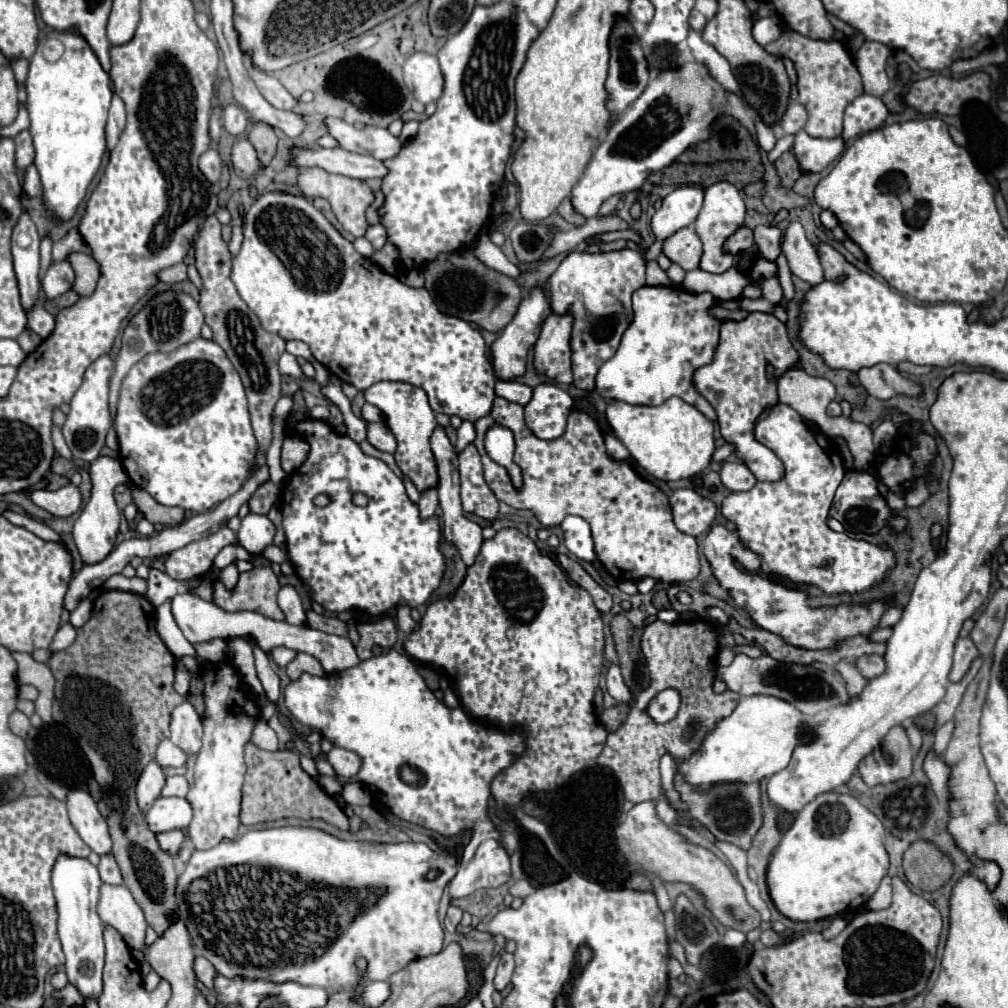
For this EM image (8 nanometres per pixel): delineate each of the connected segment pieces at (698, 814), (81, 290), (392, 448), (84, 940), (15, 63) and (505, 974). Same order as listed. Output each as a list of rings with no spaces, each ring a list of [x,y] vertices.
[[[676,774],[674,786],[682,794],[682,800],[688,802],[690,816],[698,818],[718,840],[732,842],[732,844],[740,846],[742,850],[750,848],[752,836],[762,826],[760,786],[756,782],[754,784],[720,784],[720,786],[710,788],[706,794],[700,794],[690,784],[686,784],[680,774]]]
[[[72,254],[68,256],[70,264],[76,270],[76,282],[74,282],[74,290],[80,296],[90,296],[98,284],[100,278],[100,268],[98,262],[92,256],[86,254]]]
[[[384,422],[368,424],[368,442],[382,452],[390,452],[390,454],[396,452],[396,438]]]
[[[60,856],[56,860],[52,872],[52,886],[58,904],[58,934],[62,940],[62,948],[66,954],[64,972],[68,982],[76,986],[76,990],[86,1000],[98,1000],[102,994],[102,968],[104,968],[104,924],[96,912],[98,894],[100,894],[100,874],[98,868],[92,866],[84,858]]]
[[[26,58],[12,60],[12,70],[14,70],[14,74],[16,74],[18,86],[22,86],[24,80],[26,80],[26,72],[28,72],[28,60],[26,60]]]
[[[504,952],[500,956],[500,962],[498,962],[498,970],[496,970],[496,978],[494,978],[494,986],[496,990],[504,990],[512,978],[512,972],[514,972],[514,956]]]

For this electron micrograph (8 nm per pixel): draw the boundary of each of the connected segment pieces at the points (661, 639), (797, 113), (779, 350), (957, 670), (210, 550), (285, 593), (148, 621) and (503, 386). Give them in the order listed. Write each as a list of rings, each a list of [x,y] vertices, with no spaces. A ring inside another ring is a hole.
[[[656,620],[644,628],[642,652],[650,670],[650,686],[648,690],[640,692],[622,726],[614,732],[608,732],[604,750],[596,758],[600,766],[606,766],[614,772],[624,790],[624,796],[632,804],[656,800],[660,794],[664,794],[658,770],[662,754],[670,752],[676,760],[688,758],[694,750],[700,748],[706,732],[718,720],[730,716],[740,700],[736,692],[712,692],[718,654],[718,630],[712,630],[704,622],[666,624]],[[666,688],[676,688],[682,696],[682,704],[674,720],[666,724],[654,724],[654,720],[646,716],[646,704],[650,702],[650,692],[660,692]]]
[[[790,102],[784,116],[782,116],[782,120],[780,120],[780,126],[786,134],[796,134],[798,130],[804,128],[806,118],[808,118],[806,108],[800,102]]]
[[[750,312],[744,320],[740,320],[740,322],[736,322],[736,320],[722,320],[720,322],[720,340],[718,340],[718,348],[714,350],[714,358],[712,358],[712,362],[710,364],[706,364],[706,366],[702,366],[702,368],[698,368],[696,372],[694,372],[694,376],[692,376],[692,382],[694,382],[694,388],[712,404],[712,408],[714,408],[714,412],[716,412],[716,418],[718,418],[718,426],[720,426],[720,434],[722,434],[722,438],[726,440],[726,442],[730,442],[732,446],[734,446],[734,454],[750,468],[750,472],[756,476],[756,480],[762,480],[762,482],[774,482],[774,480],[780,480],[782,476],[784,476],[784,466],[782,466],[782,460],[770,450],[770,448],[766,448],[764,444],[760,444],[758,440],[756,440],[756,436],[754,436],[754,426],[756,426],[756,420],[758,420],[758,416],[766,410],[766,408],[772,408],[772,406],[776,406],[778,404],[778,392],[776,392],[776,382],[774,380],[778,380],[780,376],[782,376],[782,372],[788,372],[790,368],[794,368],[796,364],[800,364],[800,356],[798,356],[798,352],[794,350],[794,346],[792,346],[792,342],[790,342],[790,338],[788,338],[788,334],[786,334],[786,328],[784,328],[784,324],[774,316],[774,314],[764,314],[764,312]],[[766,366],[772,366],[774,368],[774,380],[770,380],[768,378],[768,374],[766,374]]]
[[[958,638],[956,646],[954,646],[954,664],[952,664],[948,680],[960,682],[976,656],[978,656],[978,650],[976,650],[974,642],[970,638]]]
[[[222,526],[218,532],[170,552],[164,558],[166,574],[170,574],[174,580],[190,580],[204,576],[206,572],[210,572],[214,556],[234,540],[236,534],[228,526]]]
[[[282,586],[280,588],[280,592],[278,592],[278,606],[282,608],[288,624],[296,624],[296,626],[306,624],[306,612],[304,612],[302,600],[300,600],[298,592],[292,586]]]
[[[104,590],[94,600],[94,610],[90,620],[78,628],[78,638],[66,650],[54,652],[48,660],[48,666],[56,678],[56,704],[54,720],[66,726],[72,736],[76,736],[82,752],[92,764],[96,782],[104,790],[104,798],[98,802],[100,814],[106,818],[110,836],[112,836],[112,854],[120,866],[124,886],[132,892],[134,900],[142,908],[146,922],[158,936],[166,932],[172,920],[178,918],[176,906],[176,868],[174,858],[168,856],[156,842],[156,836],[148,830],[144,816],[136,804],[134,786],[140,776],[140,770],[154,758],[158,740],[170,736],[170,714],[184,702],[174,690],[174,656],[160,640],[154,628],[154,606],[138,594]]]
[[[496,380],[496,388],[494,388],[496,396],[502,396],[510,402],[516,402],[516,404],[528,404],[528,400],[532,398],[532,388],[528,388],[526,384],[520,384],[520,382],[514,382],[514,380]]]

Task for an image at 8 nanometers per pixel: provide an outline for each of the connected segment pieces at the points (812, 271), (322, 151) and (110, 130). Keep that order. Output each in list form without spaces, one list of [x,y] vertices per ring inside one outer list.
[[[790,222],[784,228],[782,254],[786,256],[790,270],[794,276],[806,280],[808,284],[820,284],[824,280],[824,272],[820,260],[816,256],[814,246],[808,242],[804,228],[800,222]]]
[[[294,148],[294,166],[320,166],[334,174],[370,180],[384,178],[388,168],[372,156],[346,152],[344,148]]]
[[[114,92],[112,96],[112,104],[108,110],[108,124],[106,124],[106,140],[108,140],[108,150],[112,150],[122,134],[126,126],[126,110],[124,110],[124,102],[120,100],[120,96]]]

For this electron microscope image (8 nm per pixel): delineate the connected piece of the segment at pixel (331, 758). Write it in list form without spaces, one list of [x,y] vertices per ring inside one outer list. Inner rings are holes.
[[[334,746],[328,752],[328,762],[332,764],[332,768],[334,768],[334,772],[338,776],[346,776],[346,778],[354,776],[358,772],[358,768],[360,768],[360,758],[354,752],[338,748],[338,746]]]

